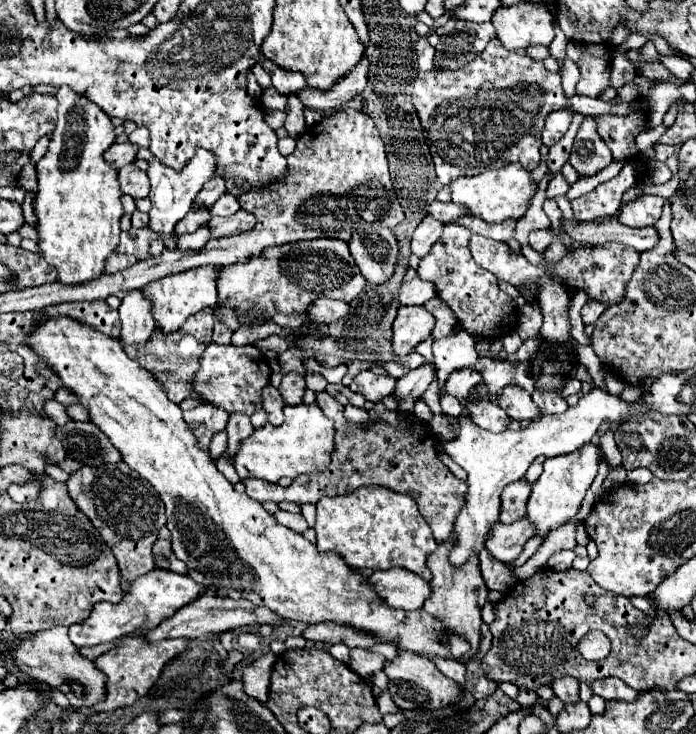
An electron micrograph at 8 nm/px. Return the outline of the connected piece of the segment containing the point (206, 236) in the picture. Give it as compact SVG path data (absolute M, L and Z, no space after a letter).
M202 226L200 230L196 230L196 232L192 232L192 234L182 234L180 240L178 240L178 246L180 246L180 250L198 250L198 248L202 248L210 238L212 238L212 236L210 236L208 226Z

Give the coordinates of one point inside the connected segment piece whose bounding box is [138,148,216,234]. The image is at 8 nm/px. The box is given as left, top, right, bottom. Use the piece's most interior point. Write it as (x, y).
(172, 195)

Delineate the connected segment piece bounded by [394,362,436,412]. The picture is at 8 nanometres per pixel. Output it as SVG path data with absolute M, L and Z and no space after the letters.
M424 362L420 368L410 370L402 378L398 378L396 390L394 390L394 396L400 402L398 410L412 412L414 402L426 392L426 388L434 378L436 378L436 366L432 366L432 362Z

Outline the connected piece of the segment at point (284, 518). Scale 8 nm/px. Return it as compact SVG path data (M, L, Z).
M278 510L278 512L274 514L274 518L276 518L280 524L284 524L286 528L290 528L290 530L294 530L294 532L300 532L300 534L308 528L308 524L306 524L306 520L304 520L302 514L290 514L290 512Z

